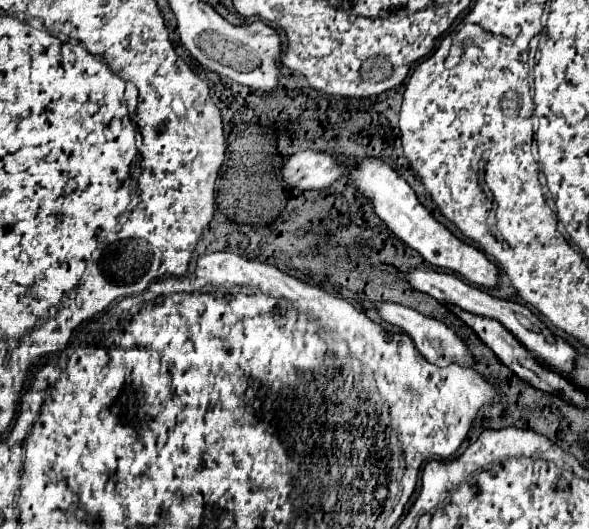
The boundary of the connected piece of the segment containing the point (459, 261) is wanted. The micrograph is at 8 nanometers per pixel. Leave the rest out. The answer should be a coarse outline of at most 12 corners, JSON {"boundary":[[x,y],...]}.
{"boundary":[[380,159],[350,181],[376,215],[430,265],[494,287],[496,265],[420,205]]}

